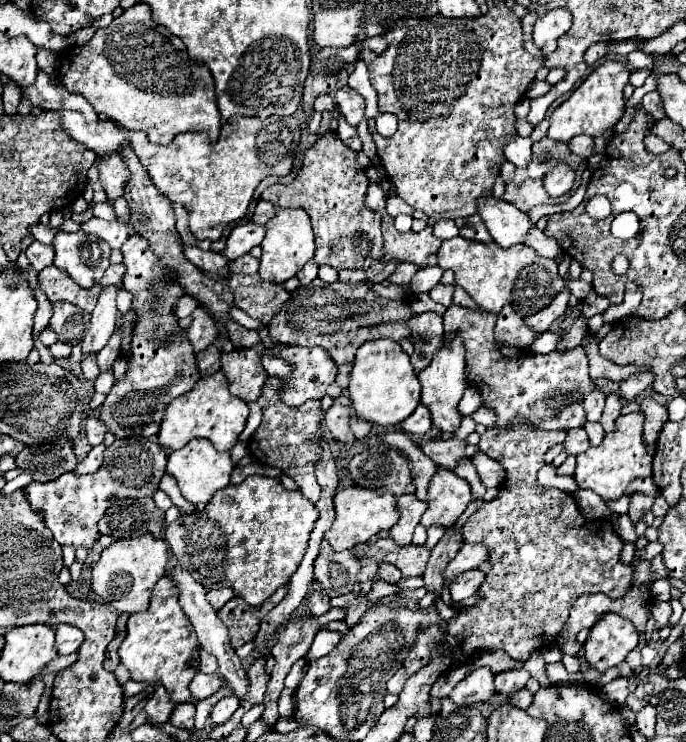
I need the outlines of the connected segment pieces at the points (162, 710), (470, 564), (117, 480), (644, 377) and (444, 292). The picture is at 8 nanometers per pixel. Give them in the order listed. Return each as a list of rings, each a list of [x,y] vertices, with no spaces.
[[[155,685],[155,693],[145,705],[147,721],[151,725],[163,725],[163,723],[169,721],[169,715],[171,715],[173,709],[175,709],[175,705],[173,705],[173,701],[169,701],[169,695],[165,693],[165,689]]]
[[[463,543],[459,553],[455,555],[453,561],[449,561],[449,565],[443,569],[443,577],[445,579],[453,579],[463,571],[469,569],[477,569],[479,563],[487,561],[489,555],[485,553],[485,545],[471,545],[471,543]]]
[[[115,439],[111,447],[105,449],[105,461],[101,469],[93,475],[77,475],[77,473],[65,473],[49,483],[31,483],[25,487],[25,495],[35,511],[45,515],[45,525],[53,533],[53,537],[61,545],[73,545],[73,547],[85,547],[87,551],[93,549],[93,543],[101,537],[97,529],[97,521],[103,519],[103,515],[109,509],[111,499],[143,499],[153,497],[153,493],[159,489],[159,481],[165,475],[167,467],[167,453],[161,445],[149,441],[149,439]]]
[[[641,373],[641,375],[635,375],[635,377],[629,377],[621,383],[621,389],[619,389],[619,395],[627,401],[635,399],[641,391],[645,391],[647,387],[651,387],[655,381],[655,375],[653,373]]]
[[[439,283],[439,285],[435,285],[435,287],[429,291],[429,297],[431,297],[433,301],[449,307],[449,305],[453,305],[453,285],[443,285],[443,283]]]

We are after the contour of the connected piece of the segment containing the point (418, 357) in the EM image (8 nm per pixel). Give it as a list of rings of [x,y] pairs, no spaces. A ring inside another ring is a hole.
[[[425,311],[411,317],[407,325],[413,333],[413,347],[415,347],[415,353],[411,355],[411,363],[419,373],[433,361],[435,353],[443,345],[443,321],[441,315],[433,311]]]

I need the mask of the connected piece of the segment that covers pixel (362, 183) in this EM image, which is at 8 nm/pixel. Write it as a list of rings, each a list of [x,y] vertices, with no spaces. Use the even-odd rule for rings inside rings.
[[[327,133],[317,139],[317,143],[305,153],[303,167],[297,177],[287,185],[271,185],[263,191],[263,199],[287,207],[301,207],[307,211],[315,231],[315,257],[317,265],[331,265],[333,269],[359,269],[363,267],[371,283],[383,283],[395,271],[397,263],[387,261],[381,273],[371,271],[373,261],[383,259],[383,235],[381,235],[381,215],[365,205],[369,179],[365,169],[357,163],[357,153],[351,151],[335,133]],[[355,233],[365,233],[373,241],[371,255],[363,259],[355,251]]]

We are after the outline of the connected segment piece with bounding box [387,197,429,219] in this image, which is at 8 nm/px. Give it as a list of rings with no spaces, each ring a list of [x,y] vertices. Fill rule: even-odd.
[[[387,197],[387,213],[391,217],[397,217],[399,213],[405,213],[405,215],[411,215],[411,217],[421,217],[421,219],[429,219],[423,211],[419,213],[417,209],[413,209],[411,205],[407,205],[405,201],[401,201],[401,197]]]

